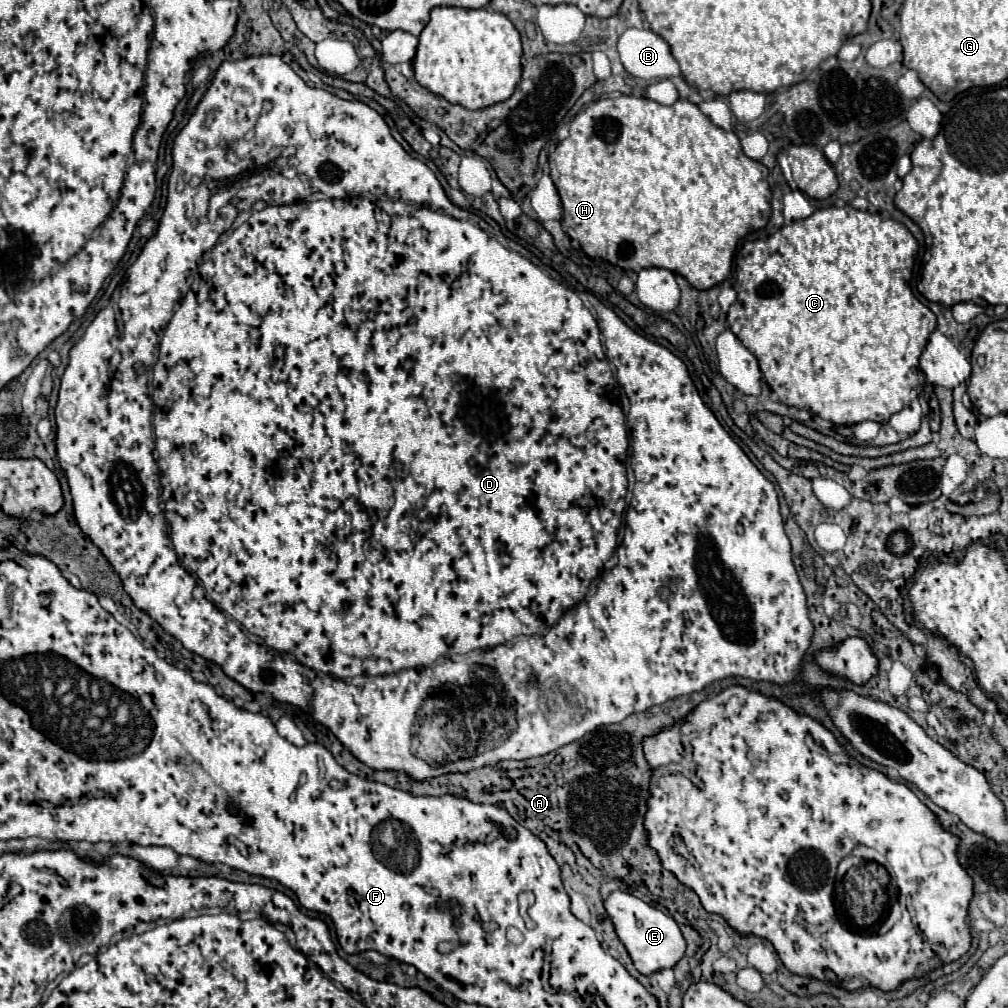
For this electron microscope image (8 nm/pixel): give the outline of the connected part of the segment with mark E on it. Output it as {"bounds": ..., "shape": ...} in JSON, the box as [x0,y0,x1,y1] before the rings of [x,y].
{"bounds":[604,890,686,974],"shape":[[[614,890],[604,898],[604,908],[608,912],[608,918],[612,920],[612,926],[620,938],[620,942],[626,946],[634,968],[640,974],[650,974],[656,972],[660,968],[672,968],[686,950],[686,942],[682,938],[682,932],[678,928],[678,924],[666,916],[664,912],[660,912],[658,908],[642,902],[640,898],[636,898],[630,892],[622,892],[622,890]]]}

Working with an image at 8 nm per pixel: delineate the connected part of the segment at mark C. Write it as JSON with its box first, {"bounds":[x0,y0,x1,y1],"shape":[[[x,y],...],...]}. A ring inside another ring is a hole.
{"bounds":[728,204,936,426],"shape":[[[846,204],[844,208],[836,208],[836,206],[822,208],[822,210],[816,210],[810,218],[796,220],[788,226],[782,226],[768,240],[752,242],[752,252],[750,252],[750,242],[746,242],[740,248],[736,256],[736,282],[734,282],[734,290],[738,298],[728,310],[728,324],[730,324],[730,330],[738,336],[738,340],[758,358],[766,384],[778,394],[782,404],[804,408],[810,414],[816,414],[822,420],[830,420],[836,426],[858,424],[864,420],[874,420],[882,424],[882,422],[888,422],[892,414],[906,408],[918,396],[918,388],[920,388],[918,358],[926,346],[926,340],[936,330],[936,316],[930,308],[926,308],[922,302],[916,300],[904,276],[912,272],[916,252],[918,252],[918,242],[904,224],[892,218],[882,218],[880,214],[856,210],[850,204]]]}

